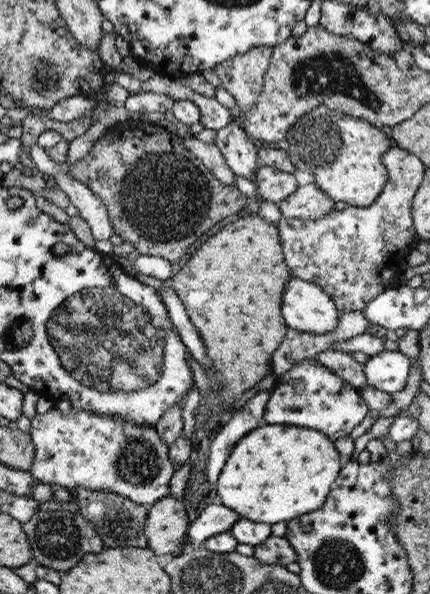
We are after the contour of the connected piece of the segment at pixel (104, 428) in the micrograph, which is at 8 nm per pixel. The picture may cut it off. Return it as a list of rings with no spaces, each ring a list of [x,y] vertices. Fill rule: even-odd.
[[[52,407],[44,414],[35,414],[27,432],[35,448],[33,463],[28,470],[34,482],[48,483],[64,489],[74,487],[104,490],[145,505],[169,496],[170,478],[177,466],[168,461],[168,446],[158,438],[155,427],[134,427],[128,421],[111,418],[110,415],[96,415],[82,409],[70,408],[67,414],[62,415]]]

